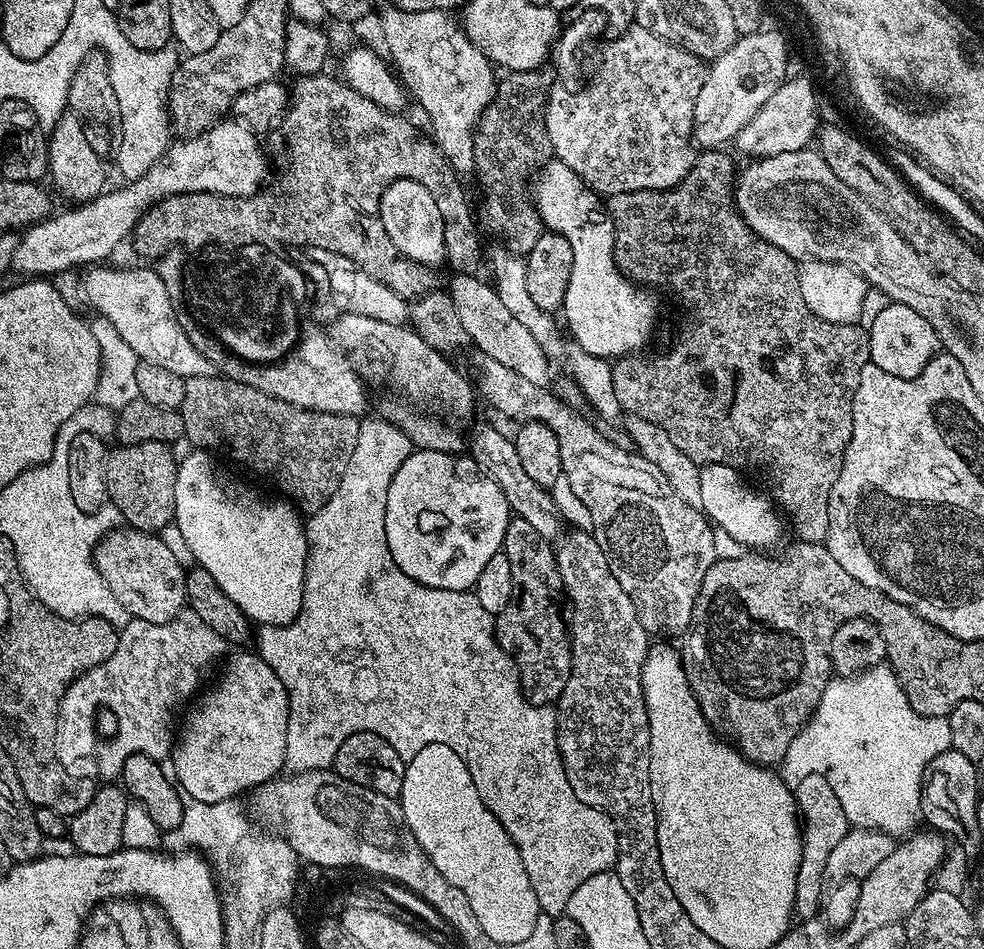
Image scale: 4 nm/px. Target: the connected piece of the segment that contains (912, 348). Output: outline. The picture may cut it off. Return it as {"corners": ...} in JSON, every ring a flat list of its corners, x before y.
{"corners":[[888,302,866,331,870,342,871,364,878,366,878,370,886,370,886,374,894,374,894,378,913,380,922,374,922,370,926,370,928,363,941,351,934,326,930,326,930,322,926,322,918,310,910,310,910,306]]}

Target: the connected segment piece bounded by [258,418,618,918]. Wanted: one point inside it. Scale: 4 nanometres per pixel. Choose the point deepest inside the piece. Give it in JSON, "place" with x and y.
{"place":[371,650]}

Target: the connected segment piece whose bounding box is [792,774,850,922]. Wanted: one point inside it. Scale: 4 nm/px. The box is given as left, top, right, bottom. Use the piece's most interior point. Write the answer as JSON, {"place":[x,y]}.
{"place":[824,823]}

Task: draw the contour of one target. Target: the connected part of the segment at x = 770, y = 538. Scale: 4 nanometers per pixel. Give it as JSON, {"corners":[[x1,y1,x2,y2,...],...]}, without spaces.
{"corners":[[706,464,701,467,700,474,701,481,698,482,701,494,700,511,717,529,729,532,737,545,745,544,748,547,745,549,748,550,768,550,780,536,781,517,773,501,763,491,755,492,750,485,744,484,745,477,730,466]]}

